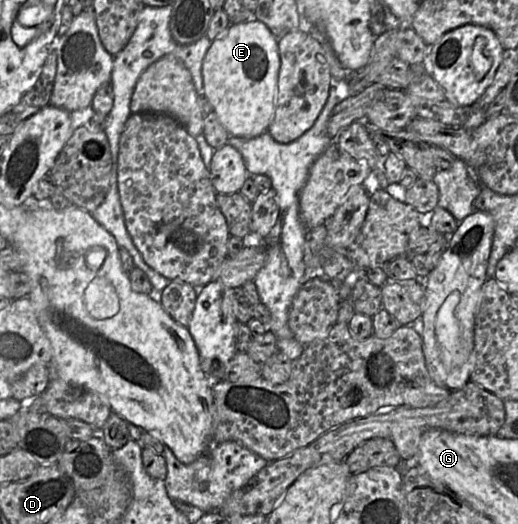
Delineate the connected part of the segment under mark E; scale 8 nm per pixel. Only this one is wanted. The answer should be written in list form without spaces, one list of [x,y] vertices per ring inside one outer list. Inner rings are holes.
[[[260,21],[230,24],[229,28],[212,42],[202,63],[203,85],[213,112],[229,135],[253,138],[267,131],[275,110],[279,69],[278,39]]]

